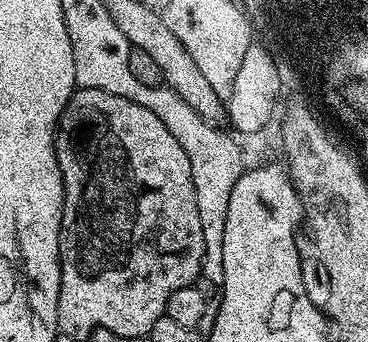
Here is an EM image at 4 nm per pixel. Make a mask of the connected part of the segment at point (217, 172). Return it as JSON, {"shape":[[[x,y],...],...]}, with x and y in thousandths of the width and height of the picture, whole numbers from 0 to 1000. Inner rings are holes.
{"shape":[[[215,64],[204,76],[204,123],[198,175],[204,178],[204,234],[223,260],[261,257],[258,246],[258,170],[269,170],[269,263],[334,263],[334,287],[356,275],[367,287],[399,287],[443,345],[454,345],[448,374],[465,368],[459,386],[481,398],[481,421],[503,433],[503,456],[514,456],[514,480],[524,503],[524,550],[535,561],[535,620],[546,620],[546,678],[557,690],[557,737],[552,740],[552,798],[568,819],[603,827],[606,819],[606,693],[611,690],[611,637],[622,608],[622,579],[633,550],[658,515],[666,477],[649,427],[617,392],[592,380],[592,365],[576,363],[565,348],[549,345],[492,281],[465,287],[454,275],[462,251],[432,246],[432,275],[399,275],[380,234],[356,240],[359,213],[351,208],[351,158],[359,137],[345,111],[307,64]],[[215,99],[226,99],[226,135],[215,135]],[[280,170],[291,170],[291,193],[280,193]]]}

